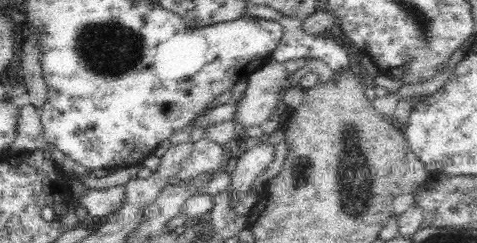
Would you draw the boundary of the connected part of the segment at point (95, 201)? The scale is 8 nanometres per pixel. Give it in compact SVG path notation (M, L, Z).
M124 184L102 190L90 188L86 189L77 202L86 208L86 220L88 218L101 219L105 214L119 210L125 204L125 192Z

